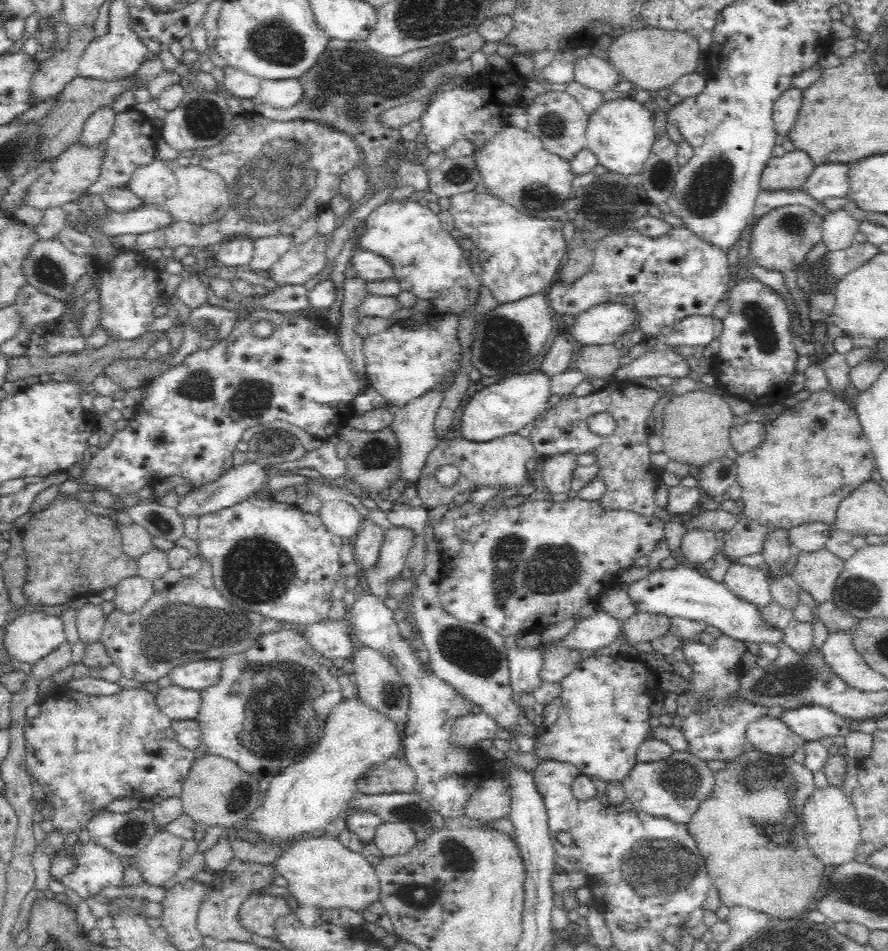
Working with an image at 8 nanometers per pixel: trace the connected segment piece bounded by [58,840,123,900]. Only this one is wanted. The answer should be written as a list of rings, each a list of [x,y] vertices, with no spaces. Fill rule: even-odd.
[[[94,841],[74,843],[72,846],[62,846],[60,851],[77,850],[79,852],[78,866],[59,878],[58,882],[75,890],[82,900],[96,896],[100,890],[108,886],[121,886],[123,868],[118,861],[118,855],[94,845]]]

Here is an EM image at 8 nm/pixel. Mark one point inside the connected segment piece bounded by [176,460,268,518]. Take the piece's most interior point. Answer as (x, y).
(242, 480)

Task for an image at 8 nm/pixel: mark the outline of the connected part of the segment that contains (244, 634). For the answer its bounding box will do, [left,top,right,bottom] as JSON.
[99,561,263,684]

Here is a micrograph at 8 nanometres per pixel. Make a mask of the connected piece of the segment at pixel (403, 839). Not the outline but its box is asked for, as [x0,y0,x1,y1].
[374,822,419,857]

